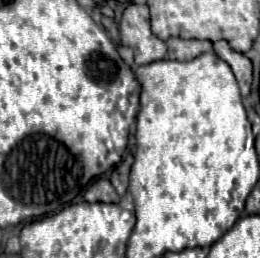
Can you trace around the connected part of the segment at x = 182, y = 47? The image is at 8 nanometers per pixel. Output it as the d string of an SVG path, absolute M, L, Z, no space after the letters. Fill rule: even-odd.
M170 37L166 41L166 47L168 47L168 59L176 59L176 61L188 61L198 57L200 53L212 51L210 41L186 41L178 37Z

